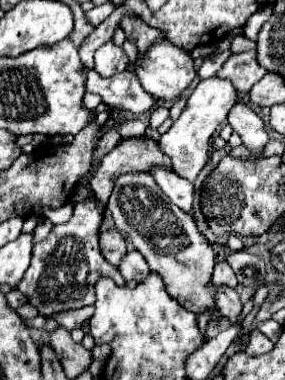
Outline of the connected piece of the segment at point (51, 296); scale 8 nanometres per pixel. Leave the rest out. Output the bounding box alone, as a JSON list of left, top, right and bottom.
[17,189,125,333]

